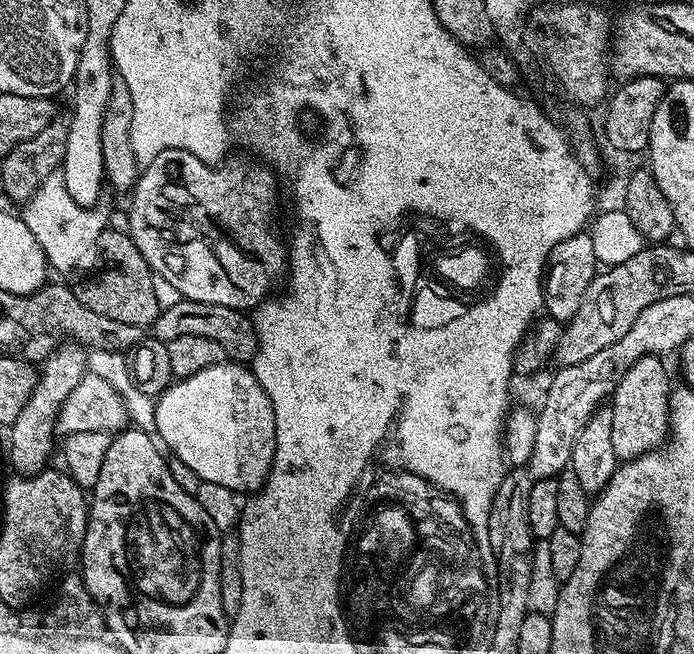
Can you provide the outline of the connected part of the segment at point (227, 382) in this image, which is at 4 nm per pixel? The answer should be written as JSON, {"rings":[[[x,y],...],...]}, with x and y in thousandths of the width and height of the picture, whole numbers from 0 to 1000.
{"rings":[[[324,554],[314,560],[303,560],[297,566],[285,566],[285,572],[280,572],[267,581],[254,581],[244,587],[238,599],[231,601],[225,618],[225,661],[231,665],[229,677],[235,680],[244,693],[255,703],[268,706],[268,713],[274,713],[274,719],[280,719],[280,725],[285,725],[285,731],[297,737],[314,737],[314,743],[326,743],[331,751],[341,755],[367,755],[380,743],[380,732],[386,729],[386,722],[392,717],[392,702],[395,700],[395,688],[398,687],[398,653],[395,651],[395,621],[389,615],[389,609],[383,602],[383,596],[378,596],[378,590],[372,584],[367,569],[362,561],[339,554]]]}

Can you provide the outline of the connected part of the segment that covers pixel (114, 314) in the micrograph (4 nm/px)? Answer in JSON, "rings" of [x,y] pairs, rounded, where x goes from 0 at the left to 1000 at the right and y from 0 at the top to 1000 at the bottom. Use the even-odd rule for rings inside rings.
{"rings":[[[153,352],[141,369],[141,387],[150,396],[150,410],[144,410],[117,440],[112,440],[115,460],[135,480],[153,480],[164,492],[182,492],[187,498],[212,503],[231,485],[233,472],[228,468],[228,454],[222,450],[222,417],[219,408],[205,394],[199,376],[183,353],[161,355]]]}

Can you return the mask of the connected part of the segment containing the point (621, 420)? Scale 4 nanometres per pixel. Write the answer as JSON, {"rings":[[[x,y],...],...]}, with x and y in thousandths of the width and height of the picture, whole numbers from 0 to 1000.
{"rings":[[[927,544],[902,566],[896,584],[890,584],[879,607],[879,622],[885,651],[879,670],[885,674],[885,694],[889,705],[912,703],[925,694],[950,685],[961,674],[968,647],[968,607],[958,552],[948,544]]]}

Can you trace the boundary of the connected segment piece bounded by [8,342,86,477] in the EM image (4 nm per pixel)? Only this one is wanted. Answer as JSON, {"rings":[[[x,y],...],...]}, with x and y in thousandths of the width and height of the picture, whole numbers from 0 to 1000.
{"rings":[[[98,523],[63,546],[61,552],[63,569],[61,563],[52,593],[43,602],[37,621],[32,621],[26,639],[14,650],[17,680],[12,685],[12,697],[27,726],[52,728],[71,714],[69,702],[75,697],[75,661],[78,662],[81,633],[95,615],[101,596],[107,596],[107,590],[112,590],[112,584],[124,572],[121,544],[122,534]]]}

